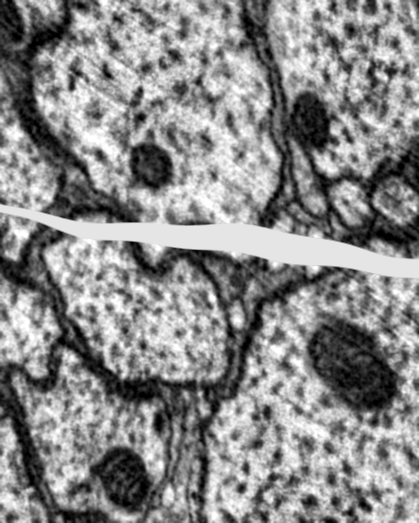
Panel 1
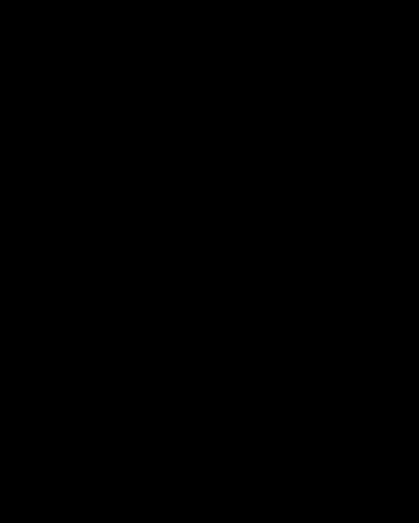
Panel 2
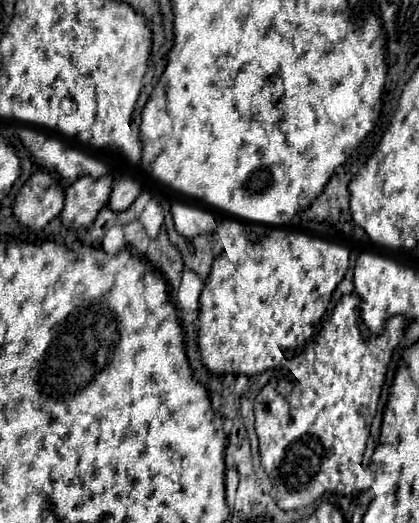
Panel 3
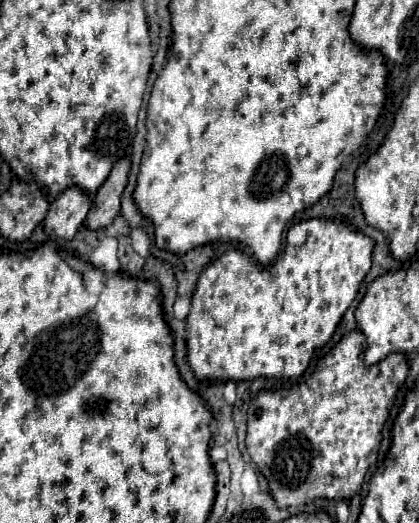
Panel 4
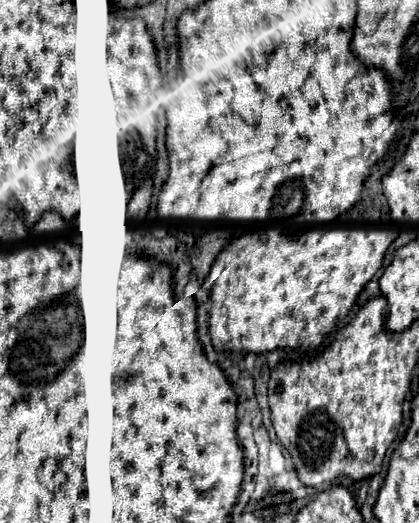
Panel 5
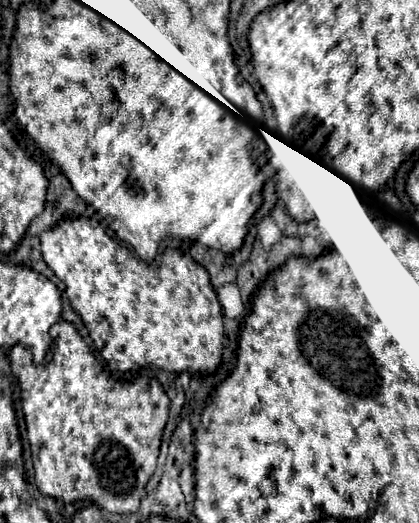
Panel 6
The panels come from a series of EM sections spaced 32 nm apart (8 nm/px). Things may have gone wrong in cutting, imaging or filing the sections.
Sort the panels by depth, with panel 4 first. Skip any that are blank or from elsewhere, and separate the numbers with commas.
4, 5, 1, 3, 6

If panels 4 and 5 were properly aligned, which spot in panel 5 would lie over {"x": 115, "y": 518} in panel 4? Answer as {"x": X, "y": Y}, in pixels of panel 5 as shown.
{"x": 137, "y": 493}

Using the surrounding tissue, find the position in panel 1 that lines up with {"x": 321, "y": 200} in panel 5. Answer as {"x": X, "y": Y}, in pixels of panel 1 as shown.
{"x": 115, "y": 168}

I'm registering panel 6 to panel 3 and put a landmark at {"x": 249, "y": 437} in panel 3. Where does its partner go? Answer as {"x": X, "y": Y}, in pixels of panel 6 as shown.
{"x": 171, "y": 436}

